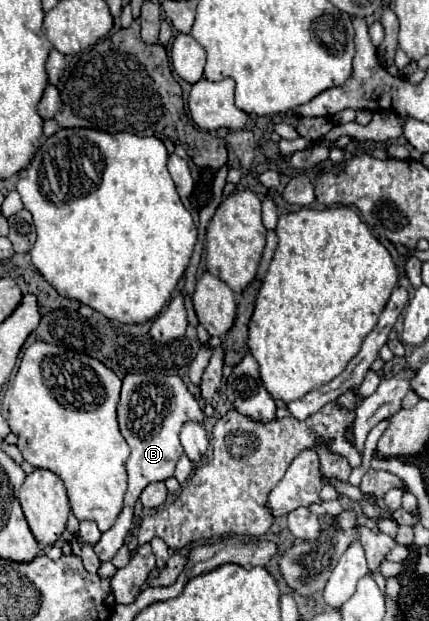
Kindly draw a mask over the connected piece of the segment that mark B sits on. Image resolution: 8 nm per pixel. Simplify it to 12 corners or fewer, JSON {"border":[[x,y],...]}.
{"border":[[127,374],[125,508],[95,544],[123,546],[143,488],[173,476],[181,424],[203,422],[179,376]]}

